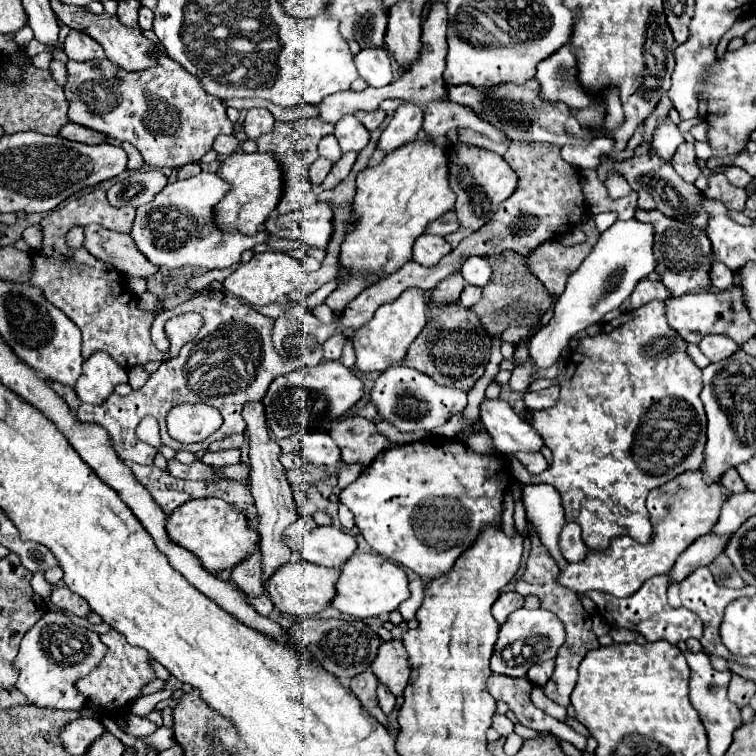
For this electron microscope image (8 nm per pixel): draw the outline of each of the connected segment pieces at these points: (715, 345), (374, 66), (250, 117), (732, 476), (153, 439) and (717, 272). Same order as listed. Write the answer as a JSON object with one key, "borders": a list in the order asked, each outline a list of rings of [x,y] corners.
{"borders":[[[[708,335],[708,337],[704,337],[702,341],[700,341],[700,351],[710,359],[710,361],[722,361],[722,359],[726,359],[728,355],[732,355],[732,353],[736,353],[738,351],[738,345],[732,341],[732,339],[728,339],[726,335]]],[[[380,47],[362,49],[354,57],[354,63],[358,67],[360,77],[370,87],[384,87],[384,85],[392,83],[392,63],[390,63],[386,49],[380,49]]],[[[250,109],[244,119],[244,131],[250,139],[256,139],[274,127],[274,117],[268,109]]],[[[728,469],[728,471],[724,473],[724,477],[720,479],[720,483],[722,483],[730,493],[742,493],[742,491],[746,491],[744,481],[740,479],[740,475],[738,475],[734,469]]],[[[152,416],[142,419],[136,428],[136,435],[140,440],[146,441],[146,443],[150,443],[154,447],[162,445],[158,421]]],[[[714,261],[712,267],[710,267],[710,283],[712,283],[716,289],[724,291],[724,289],[728,289],[730,285],[734,285],[734,273],[728,271],[726,265]]]]}

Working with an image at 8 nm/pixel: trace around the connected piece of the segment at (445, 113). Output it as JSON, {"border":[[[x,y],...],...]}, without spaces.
{"border":[[[436,101],[430,103],[426,107],[426,115],[424,115],[424,131],[428,139],[440,139],[444,137],[448,131],[456,131],[460,127],[468,127],[474,131],[484,133],[486,137],[490,137],[492,141],[498,143],[508,143],[502,135],[500,129],[496,129],[494,125],[490,125],[488,121],[482,121],[474,115],[474,111],[454,103],[454,101]]]}

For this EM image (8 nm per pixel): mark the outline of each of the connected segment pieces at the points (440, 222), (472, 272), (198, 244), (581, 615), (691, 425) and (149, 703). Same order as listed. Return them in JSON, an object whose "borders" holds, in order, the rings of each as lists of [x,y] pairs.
{"borders":[[[[448,211],[448,215],[442,215],[440,219],[436,219],[436,223],[430,223],[430,225],[428,225],[428,231],[424,231],[424,233],[446,237],[446,235],[454,233],[458,227],[460,227],[460,225],[458,225],[456,213],[454,213],[454,211]]],[[[470,257],[464,265],[462,265],[462,275],[470,285],[478,285],[484,287],[490,281],[492,275],[492,267],[488,263],[488,259],[484,257]]],[[[202,171],[196,177],[168,183],[154,201],[136,209],[136,219],[132,227],[132,239],[136,247],[154,263],[164,269],[200,267],[200,269],[226,269],[236,265],[246,249],[266,243],[270,239],[268,231],[256,235],[244,235],[240,231],[222,231],[214,223],[214,207],[230,191],[230,183],[218,177],[214,171]]],[[[526,523],[528,529],[528,537],[532,541],[532,549],[530,549],[530,557],[528,557],[528,565],[524,575],[516,581],[516,593],[520,595],[534,595],[540,599],[540,605],[548,611],[552,611],[554,615],[558,615],[558,619],[564,623],[564,631],[566,631],[566,641],[560,647],[558,655],[556,655],[556,669],[552,679],[544,685],[544,693],[548,699],[552,699],[558,705],[568,707],[570,705],[570,693],[576,685],[576,677],[578,677],[578,665],[584,659],[584,655],[592,649],[598,649],[600,643],[596,639],[596,635],[592,633],[592,619],[590,615],[584,611],[580,599],[576,599],[576,593],[556,585],[556,575],[558,575],[558,567],[556,561],[552,559],[552,555],[548,555],[548,549],[540,543],[540,535],[536,535],[536,527],[532,527],[532,523]]],[[[652,301],[646,303],[644,307],[636,309],[636,311],[626,311],[622,313],[618,319],[604,323],[602,331],[594,337],[582,337],[578,339],[578,345],[572,349],[570,355],[570,365],[566,365],[566,377],[560,385],[560,399],[554,407],[550,409],[542,409],[542,411],[530,411],[530,423],[532,427],[542,435],[544,443],[550,447],[552,451],[552,465],[540,473],[538,477],[532,477],[528,473],[518,475],[518,467],[512,467],[512,475],[516,479],[520,479],[524,485],[526,483],[550,483],[556,487],[556,491],[562,497],[564,503],[564,511],[566,511],[566,519],[574,521],[582,527],[582,539],[590,549],[604,549],[608,547],[612,537],[620,537],[620,535],[628,535],[632,539],[636,539],[638,543],[646,544],[652,537],[652,525],[650,525],[650,515],[646,509],[646,497],[648,491],[652,491],[654,487],[660,487],[668,481],[672,481],[676,475],[682,475],[682,471],[696,471],[702,467],[704,461],[704,445],[706,445],[706,413],[704,413],[704,405],[700,401],[700,391],[702,391],[702,371],[700,367],[690,359],[690,355],[686,353],[686,341],[676,337],[676,331],[672,331],[672,327],[666,321],[666,303],[664,301]]],[[[162,689],[162,691],[156,691],[156,693],[152,693],[152,695],[140,697],[140,699],[136,699],[136,701],[134,701],[126,711],[128,711],[128,713],[134,713],[134,715],[144,717],[144,715],[148,715],[150,711],[154,711],[154,707],[156,707],[156,703],[158,703],[158,701],[168,699],[168,697],[170,697],[170,693],[172,693],[172,691]]]]}

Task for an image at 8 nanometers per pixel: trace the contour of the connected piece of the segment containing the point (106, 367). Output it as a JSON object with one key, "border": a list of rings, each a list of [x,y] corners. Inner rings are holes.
{"border":[[[98,351],[82,365],[82,375],[76,381],[76,393],[82,403],[100,405],[108,399],[118,383],[128,383],[126,369],[122,369],[110,355]]]}

